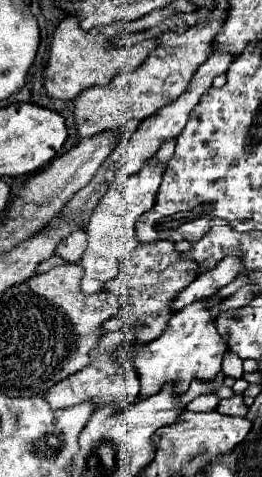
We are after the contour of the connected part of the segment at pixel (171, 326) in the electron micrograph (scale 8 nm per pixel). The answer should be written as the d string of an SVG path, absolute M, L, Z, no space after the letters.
M197 301L189 307L185 307L179 313L173 313L169 319L165 331L159 339L145 343L141 347L133 347L127 357L126 351L119 348L114 353L114 358L121 367L129 367L137 373L137 379L141 383L139 397L151 397L153 393L159 393L165 383L179 383L181 387L175 387L175 393L185 393L191 381L213 381L217 373L221 371L221 361L227 351L225 339L219 335L215 321L211 321L211 309L207 309L207 301Z

